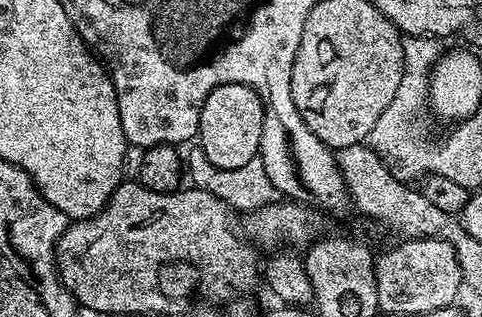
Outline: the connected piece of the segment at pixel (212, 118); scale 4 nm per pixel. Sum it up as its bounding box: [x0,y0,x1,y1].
[196,83,263,169]

